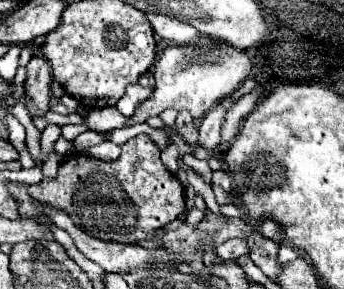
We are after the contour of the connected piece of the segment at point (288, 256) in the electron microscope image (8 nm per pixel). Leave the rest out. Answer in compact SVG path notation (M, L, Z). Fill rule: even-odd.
M282 244L278 252L278 261L281 264L294 261L298 258L298 251L289 244Z

